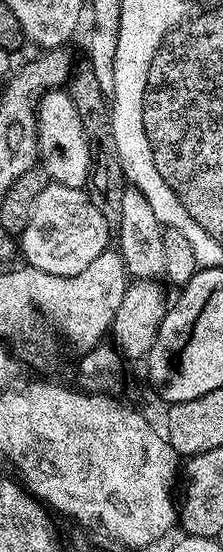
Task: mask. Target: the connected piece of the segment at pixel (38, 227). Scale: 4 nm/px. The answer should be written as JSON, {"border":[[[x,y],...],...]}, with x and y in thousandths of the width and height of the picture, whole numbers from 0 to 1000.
{"border":[[[220,330],[188,350],[170,350],[170,364],[152,364],[152,386],[135,386],[135,400],[81,429],[81,455],[94,464],[108,460],[103,475],[121,482],[188,487],[188,495],[314,502],[368,495],[422,466],[489,453],[484,418],[493,408],[475,393],[457,393],[390,344]]]}

